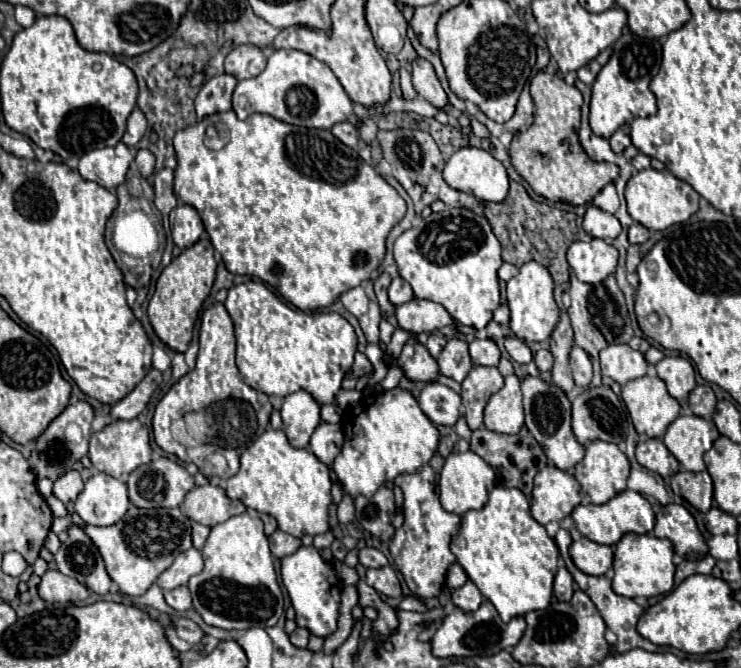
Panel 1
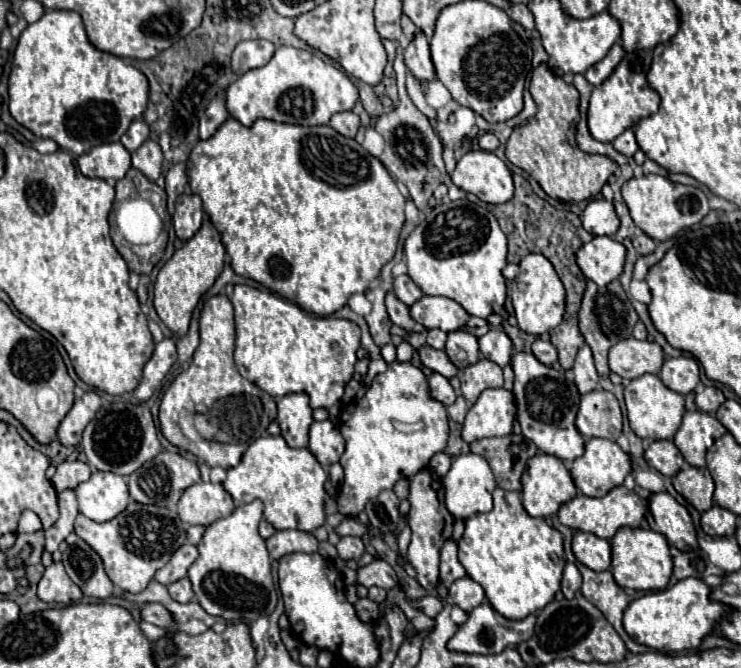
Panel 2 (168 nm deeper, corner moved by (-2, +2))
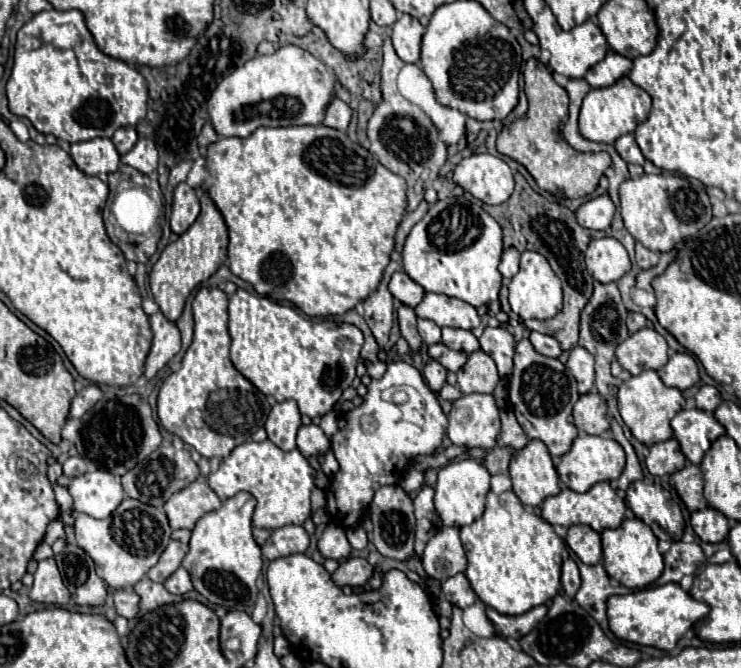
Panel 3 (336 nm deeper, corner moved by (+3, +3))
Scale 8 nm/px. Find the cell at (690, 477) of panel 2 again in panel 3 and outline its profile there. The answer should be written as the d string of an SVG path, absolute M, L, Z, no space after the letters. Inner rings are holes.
M686 465L684 469L676 471L670 481L674 481L674 489L678 491L680 499L684 501L684 505L690 509L690 511L700 511L700 509L706 509L708 503L702 495L702 473L700 473L700 467L696 465Z

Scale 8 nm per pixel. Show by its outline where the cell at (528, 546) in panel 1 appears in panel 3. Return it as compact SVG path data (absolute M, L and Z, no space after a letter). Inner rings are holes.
M490 491L488 497L486 497L486 511L484 511L484 515L482 515L480 519L476 519L472 525L462 527L462 529L460 529L460 539L462 539L464 551L466 551L466 559L468 559L468 567L466 567L464 575L468 577L468 581L470 581L472 589L474 589L474 593L476 593L486 605L494 607L498 613L502 613L502 615L522 615L522 613L530 611L532 607L538 607L538 605L548 603L548 601L560 591L560 567L562 567L562 549L564 549L562 539L556 535L554 527L552 527L548 521L544 521L542 517L538 517L538 515L534 515L530 509L526 509L526 507L518 501L518 497L516 497L512 491L506 491L506 493L500 493L500 495L496 495L496 493Z

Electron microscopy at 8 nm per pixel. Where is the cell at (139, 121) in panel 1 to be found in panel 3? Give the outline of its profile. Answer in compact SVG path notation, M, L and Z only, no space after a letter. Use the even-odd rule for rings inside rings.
M122 127L122 129L118 129L118 133L114 133L112 141L114 141L118 153L124 155L124 153L128 153L128 151L136 145L136 141L138 141L138 133L136 133L134 127Z

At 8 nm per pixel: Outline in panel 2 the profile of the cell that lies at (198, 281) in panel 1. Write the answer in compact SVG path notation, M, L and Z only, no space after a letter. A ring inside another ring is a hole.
M205 218L203 226L199 232L189 238L175 254L165 262L165 266L159 270L157 280L155 280L155 310L163 324L175 334L175 336L185 336L189 328L191 314L201 300L201 296L213 286L217 276L221 274L225 264L225 246L221 242L221 234L217 228L211 224L209 218Z

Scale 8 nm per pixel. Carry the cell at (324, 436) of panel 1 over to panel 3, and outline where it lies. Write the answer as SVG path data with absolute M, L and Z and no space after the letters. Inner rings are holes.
M302 425L298 429L296 445L304 457L320 457L330 451L330 441L318 425Z

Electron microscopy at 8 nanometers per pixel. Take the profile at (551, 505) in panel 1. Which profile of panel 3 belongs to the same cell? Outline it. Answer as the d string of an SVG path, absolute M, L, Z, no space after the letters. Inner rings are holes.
M530 441L510 461L512 491L526 507L540 507L546 497L560 493L560 479L542 441Z

